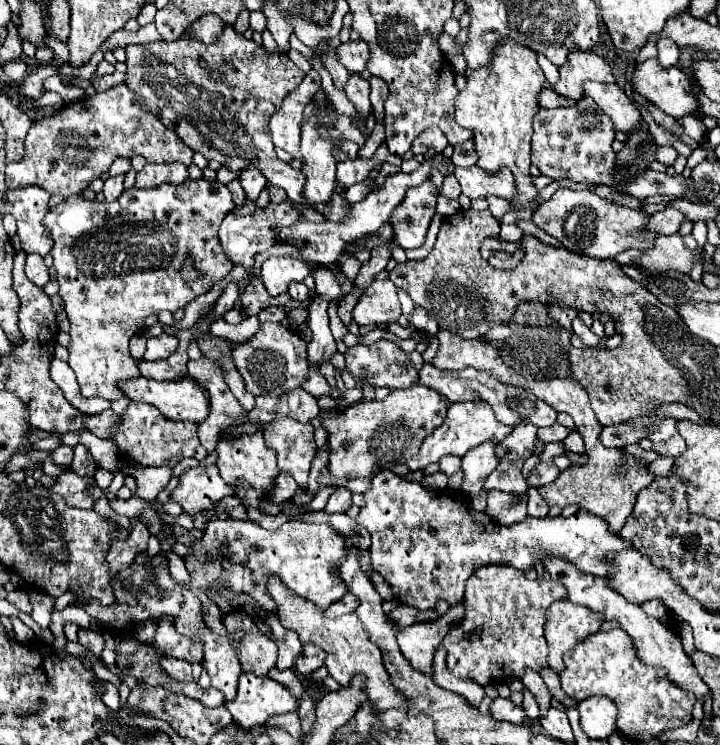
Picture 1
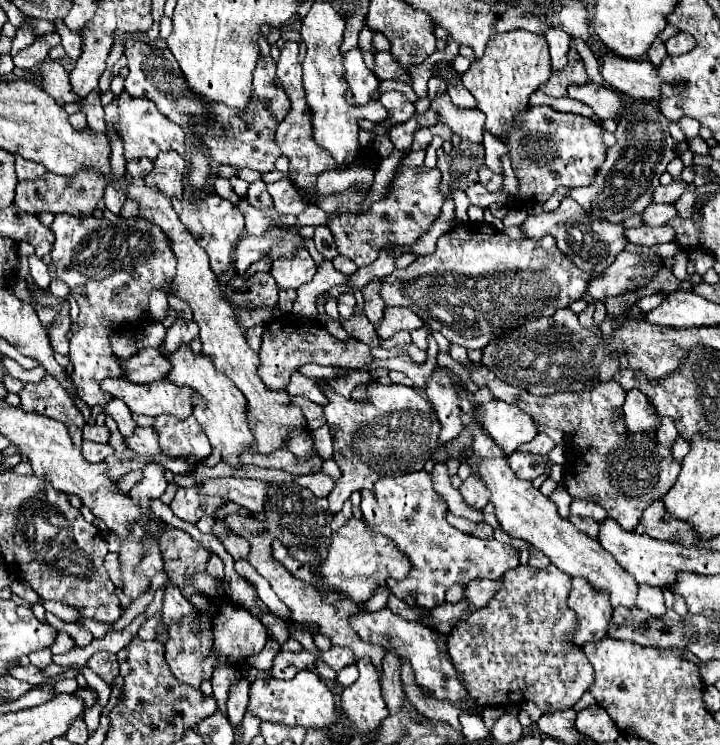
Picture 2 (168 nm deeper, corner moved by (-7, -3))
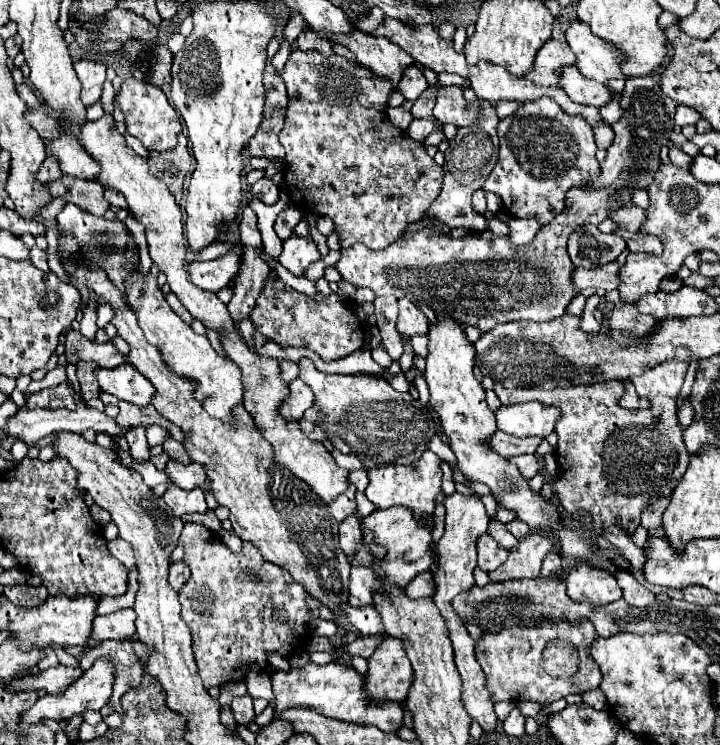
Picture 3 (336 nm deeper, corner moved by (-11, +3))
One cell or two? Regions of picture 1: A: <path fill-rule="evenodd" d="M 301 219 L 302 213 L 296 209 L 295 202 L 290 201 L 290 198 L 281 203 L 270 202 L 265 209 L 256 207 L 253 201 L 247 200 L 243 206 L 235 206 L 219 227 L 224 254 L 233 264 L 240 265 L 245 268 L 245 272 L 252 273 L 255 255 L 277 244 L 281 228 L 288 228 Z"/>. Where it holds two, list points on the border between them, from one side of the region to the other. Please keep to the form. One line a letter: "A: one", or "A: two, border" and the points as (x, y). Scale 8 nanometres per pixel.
A: one

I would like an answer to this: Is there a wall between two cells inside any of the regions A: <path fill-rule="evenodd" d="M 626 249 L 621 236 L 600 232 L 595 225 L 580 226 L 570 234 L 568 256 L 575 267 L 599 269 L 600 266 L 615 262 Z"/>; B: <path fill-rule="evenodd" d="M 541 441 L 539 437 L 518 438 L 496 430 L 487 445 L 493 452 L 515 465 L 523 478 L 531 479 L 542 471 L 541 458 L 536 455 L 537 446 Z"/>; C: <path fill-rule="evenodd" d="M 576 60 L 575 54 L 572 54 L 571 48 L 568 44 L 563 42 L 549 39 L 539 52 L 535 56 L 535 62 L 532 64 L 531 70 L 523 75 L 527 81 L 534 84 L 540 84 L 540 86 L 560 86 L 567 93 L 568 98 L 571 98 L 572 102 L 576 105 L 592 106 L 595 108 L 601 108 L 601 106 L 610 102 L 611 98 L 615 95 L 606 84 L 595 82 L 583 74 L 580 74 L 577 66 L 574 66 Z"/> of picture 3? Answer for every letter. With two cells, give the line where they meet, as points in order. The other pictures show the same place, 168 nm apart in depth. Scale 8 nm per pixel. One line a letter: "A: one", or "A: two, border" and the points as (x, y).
A: one
B: two, border (535, 454), (522, 453), (513, 455), (508, 459)
C: two, border (573, 65), (563, 65), (555, 72), (560, 85)

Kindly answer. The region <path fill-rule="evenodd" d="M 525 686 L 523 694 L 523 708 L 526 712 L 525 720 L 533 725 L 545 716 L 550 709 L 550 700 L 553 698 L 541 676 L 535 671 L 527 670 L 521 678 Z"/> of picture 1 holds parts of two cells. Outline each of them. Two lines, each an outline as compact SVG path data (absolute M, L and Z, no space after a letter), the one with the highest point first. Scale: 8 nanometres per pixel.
M527 670L521 678L525 690L528 690L534 696L539 708L539 718L543 718L547 710L550 709L550 700L553 698L548 691L541 676L535 671Z
M524 690L523 701L524 712L526 712L525 720L533 725L536 725L540 719L539 708L538 704L536 704L534 696L532 696L528 690Z

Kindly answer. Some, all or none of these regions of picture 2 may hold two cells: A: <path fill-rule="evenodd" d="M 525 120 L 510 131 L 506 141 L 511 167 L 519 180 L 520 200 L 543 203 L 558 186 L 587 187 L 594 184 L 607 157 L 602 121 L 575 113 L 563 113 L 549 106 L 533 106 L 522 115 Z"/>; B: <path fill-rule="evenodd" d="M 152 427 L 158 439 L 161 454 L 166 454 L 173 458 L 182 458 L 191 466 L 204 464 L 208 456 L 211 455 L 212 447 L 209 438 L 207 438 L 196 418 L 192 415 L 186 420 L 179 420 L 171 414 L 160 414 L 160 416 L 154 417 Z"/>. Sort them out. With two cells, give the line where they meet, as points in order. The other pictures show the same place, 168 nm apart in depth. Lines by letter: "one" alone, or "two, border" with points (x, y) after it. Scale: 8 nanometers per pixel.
A: one
B: one

